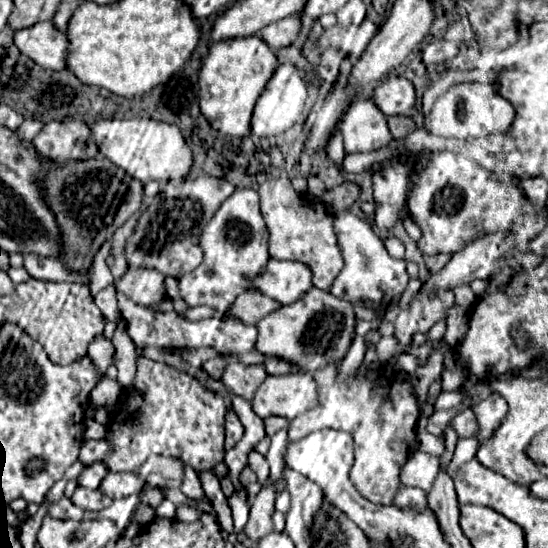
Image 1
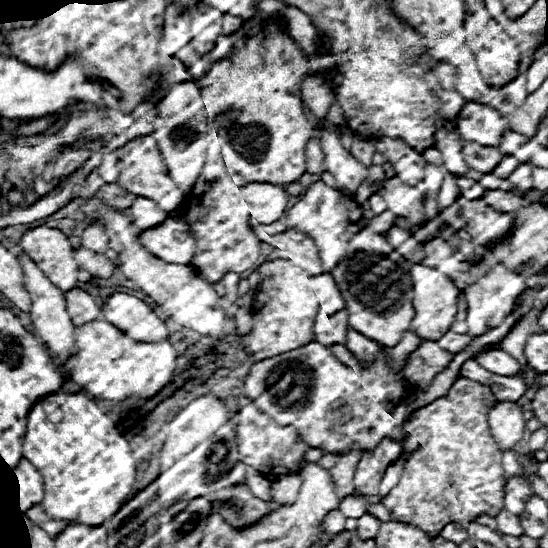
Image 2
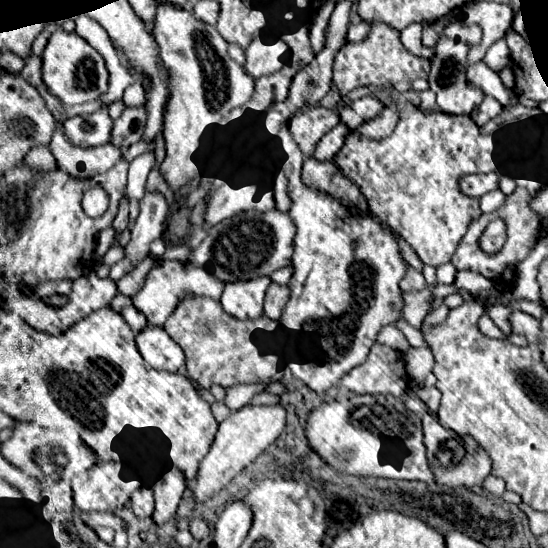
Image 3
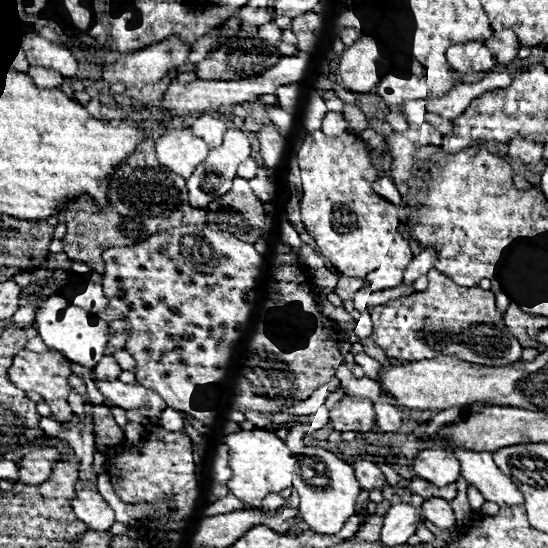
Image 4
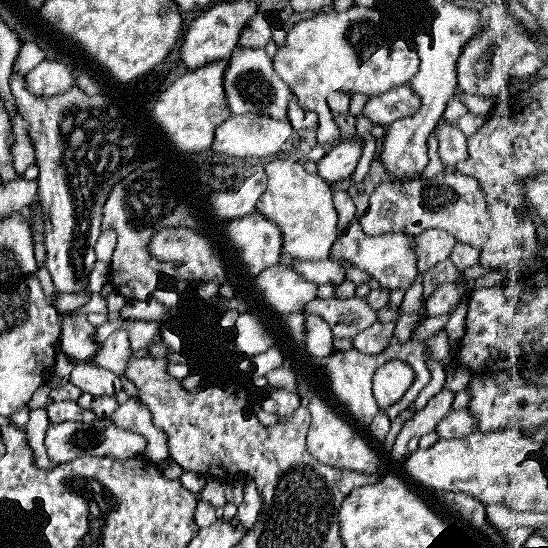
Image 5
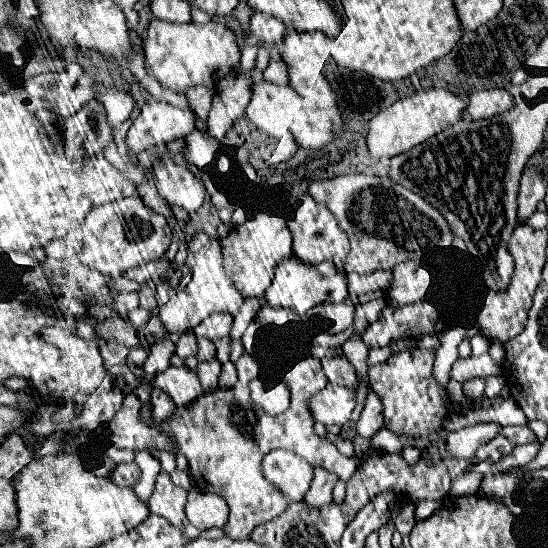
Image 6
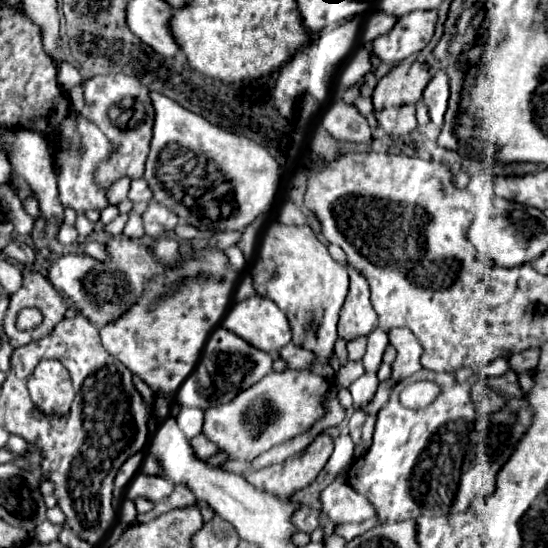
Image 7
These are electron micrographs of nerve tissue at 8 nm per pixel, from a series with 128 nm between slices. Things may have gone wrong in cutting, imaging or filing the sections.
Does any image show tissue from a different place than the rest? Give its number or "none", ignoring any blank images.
4

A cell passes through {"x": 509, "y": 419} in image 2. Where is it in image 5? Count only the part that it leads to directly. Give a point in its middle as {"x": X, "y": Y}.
{"x": 96, "y": 380}

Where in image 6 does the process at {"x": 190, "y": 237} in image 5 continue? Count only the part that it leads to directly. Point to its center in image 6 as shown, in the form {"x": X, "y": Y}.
{"x": 414, "y": 280}

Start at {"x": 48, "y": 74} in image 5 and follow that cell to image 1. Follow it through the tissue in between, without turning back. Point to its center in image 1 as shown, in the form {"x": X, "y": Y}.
{"x": 65, "y": 140}

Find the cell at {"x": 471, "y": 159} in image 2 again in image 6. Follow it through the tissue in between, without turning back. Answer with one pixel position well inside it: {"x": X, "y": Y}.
{"x": 127, "y": 474}

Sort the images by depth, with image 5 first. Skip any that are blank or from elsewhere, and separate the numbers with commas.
5, 6, 1, 2, 3, 7

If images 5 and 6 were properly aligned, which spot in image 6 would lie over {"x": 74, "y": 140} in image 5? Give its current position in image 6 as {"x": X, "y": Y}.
{"x": 493, "y": 173}

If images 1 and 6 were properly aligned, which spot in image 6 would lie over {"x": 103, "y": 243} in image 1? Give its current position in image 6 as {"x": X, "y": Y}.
{"x": 455, "y": 216}

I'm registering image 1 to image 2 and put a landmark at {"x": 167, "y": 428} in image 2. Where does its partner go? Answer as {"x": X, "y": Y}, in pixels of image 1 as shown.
{"x": 179, "y": 123}

